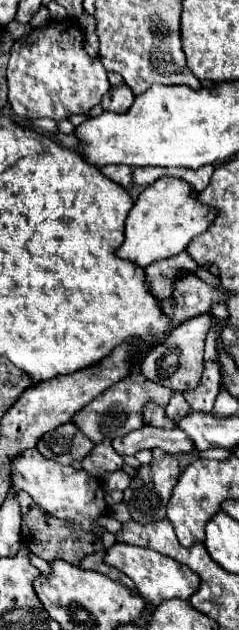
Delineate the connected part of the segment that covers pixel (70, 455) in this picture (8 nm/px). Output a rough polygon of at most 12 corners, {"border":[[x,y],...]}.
{"border":[[64,423],[36,449],[52,461],[82,461],[94,443]]}

